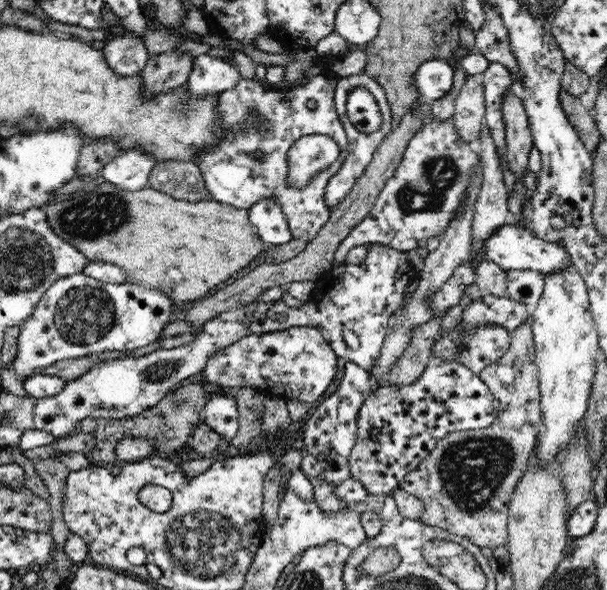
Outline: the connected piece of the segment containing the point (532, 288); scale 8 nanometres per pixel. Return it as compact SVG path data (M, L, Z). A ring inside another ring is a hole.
M510 270L505 295L533 308L543 292L544 276L532 270Z

